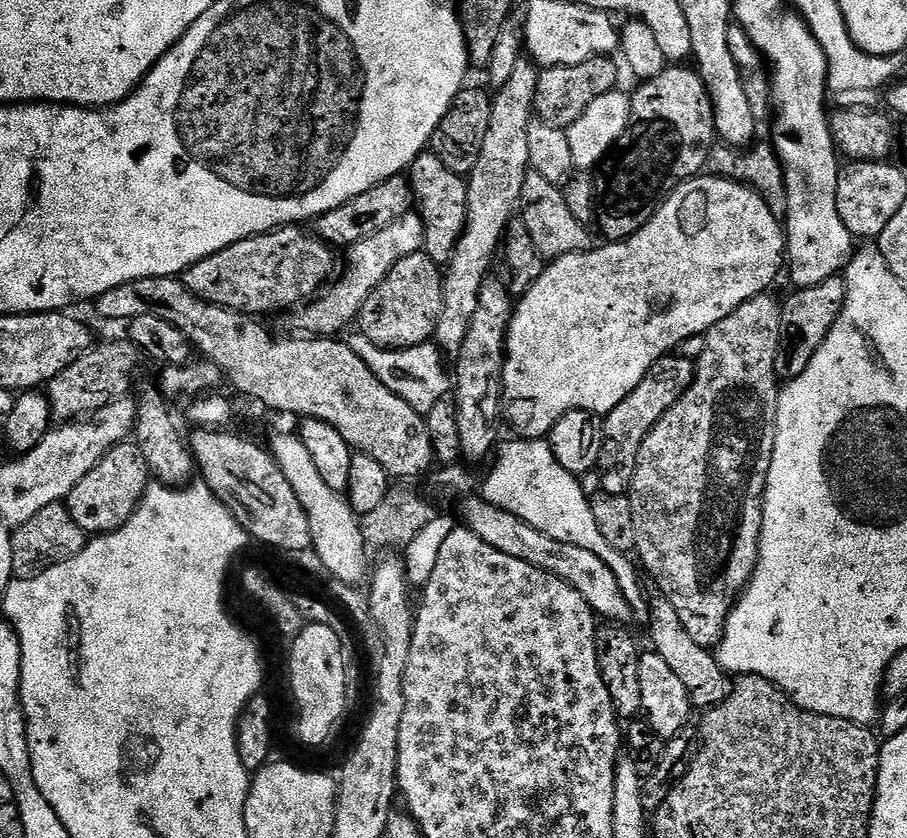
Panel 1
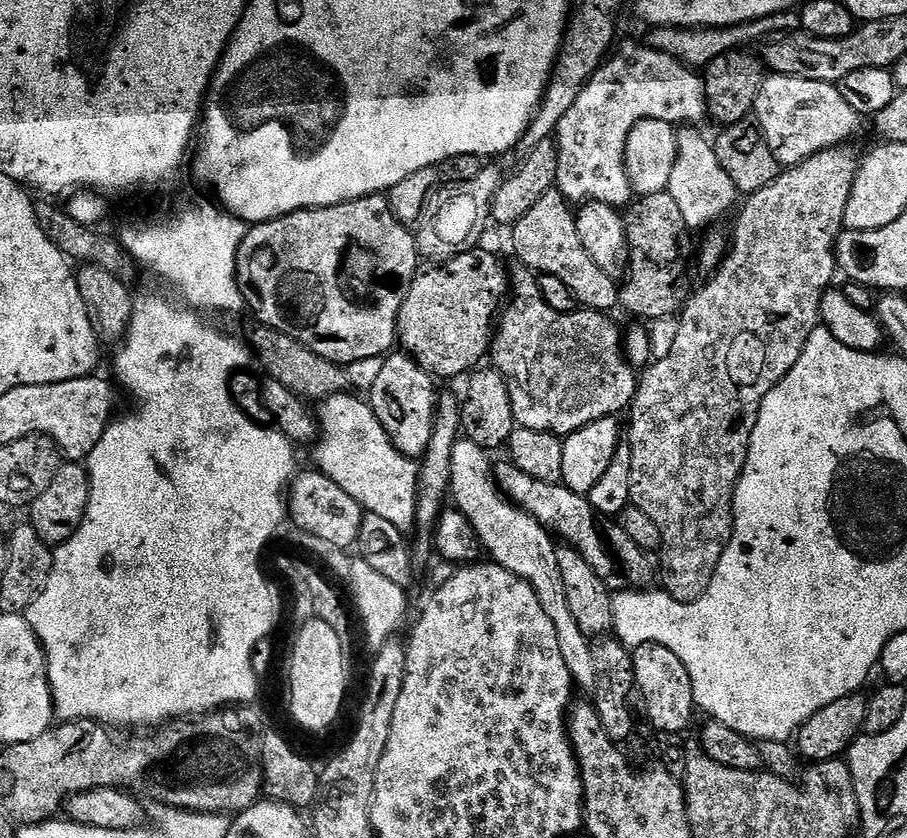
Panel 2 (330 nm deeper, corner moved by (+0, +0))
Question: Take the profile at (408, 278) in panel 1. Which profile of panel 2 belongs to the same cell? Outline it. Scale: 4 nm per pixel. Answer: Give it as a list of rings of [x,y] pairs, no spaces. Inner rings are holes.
[[[469,250],[448,260],[429,263],[429,268],[421,267],[412,280],[410,290],[402,302],[402,310],[398,314],[396,335],[399,347],[418,366],[422,366],[422,370],[426,370],[440,382],[471,373],[483,361],[480,359],[489,355],[494,321],[510,292],[510,272],[504,269],[503,262],[492,252],[480,251]]]

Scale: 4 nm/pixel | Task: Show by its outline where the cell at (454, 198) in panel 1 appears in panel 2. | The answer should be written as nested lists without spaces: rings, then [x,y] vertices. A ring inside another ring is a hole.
[[[520,270],[517,276],[515,273],[511,277],[510,296],[512,305],[510,300],[499,313],[490,341],[490,364],[503,374],[510,392],[512,419],[525,433],[538,430],[547,435],[549,432],[552,438],[563,438],[604,416],[619,417],[623,408],[624,411],[631,409],[636,396],[638,372],[628,362],[622,328],[620,332],[611,315],[591,310],[550,310],[542,298],[539,279],[528,270]]]

